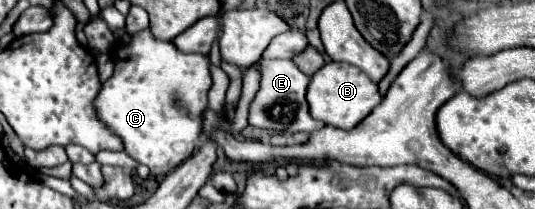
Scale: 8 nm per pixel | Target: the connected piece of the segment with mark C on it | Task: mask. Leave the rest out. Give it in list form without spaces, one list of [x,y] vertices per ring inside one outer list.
[[[148,29],[132,35],[132,43],[118,49],[118,59],[120,63],[114,63],[114,75],[102,85],[102,91],[96,97],[94,105],[98,117],[110,131],[122,137],[126,153],[132,159],[146,165],[154,177],[166,177],[194,153],[196,141],[202,135],[202,113],[208,109],[208,91],[212,87],[210,61],[200,53],[180,53],[172,41],[158,41]]]

